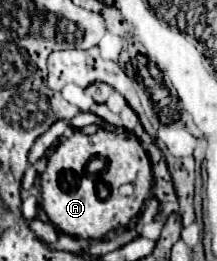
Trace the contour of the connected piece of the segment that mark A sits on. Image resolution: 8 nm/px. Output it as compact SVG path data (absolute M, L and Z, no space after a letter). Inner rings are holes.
M99 128L87 136L75 130L59 142L47 160L47 168L41 174L41 206L61 232L85 240L99 240L109 230L127 226L141 212L151 192L151 182L149 156L133 132ZM123 184L133 186L131 196L119 192Z

